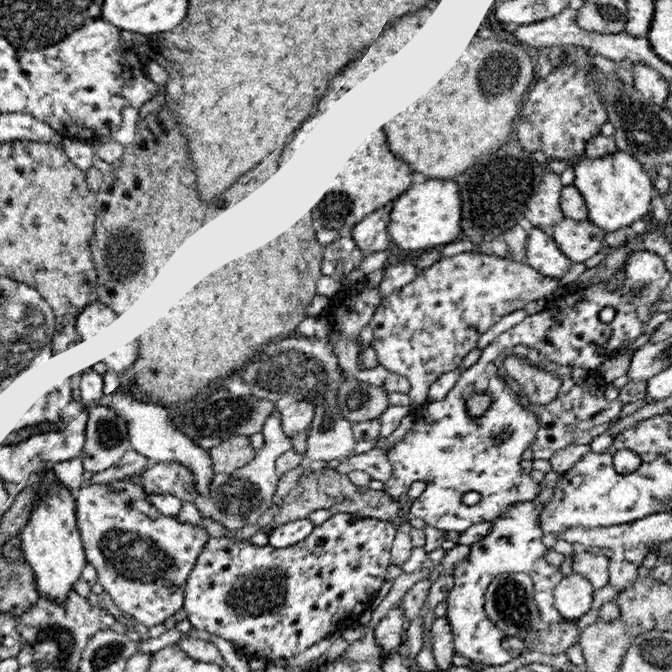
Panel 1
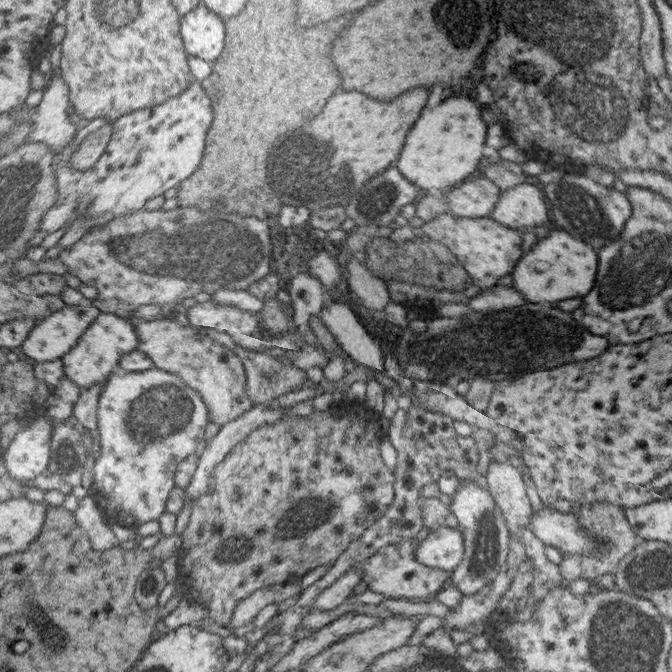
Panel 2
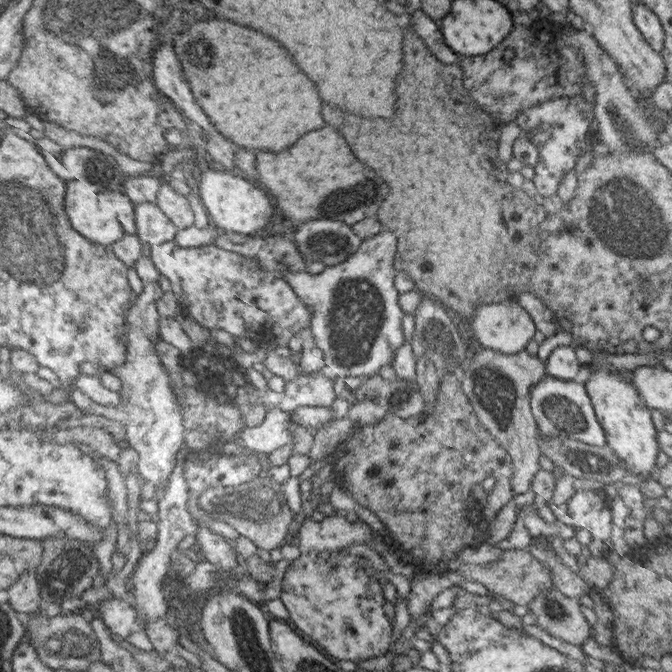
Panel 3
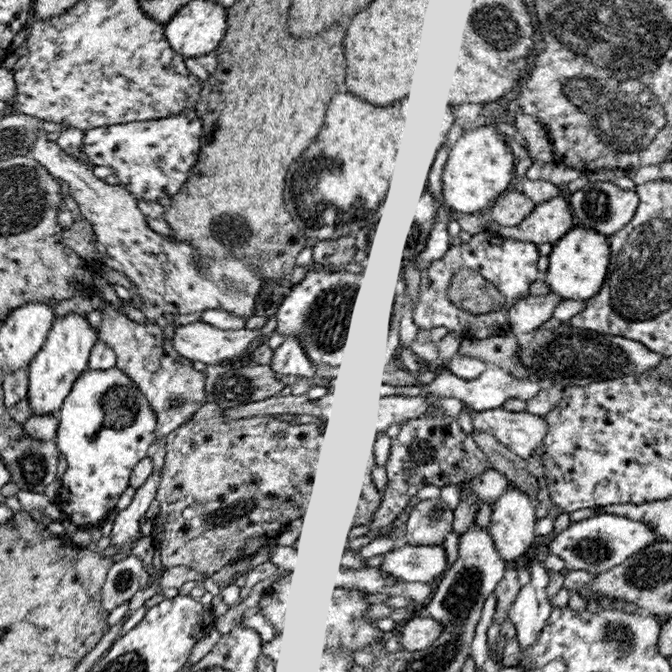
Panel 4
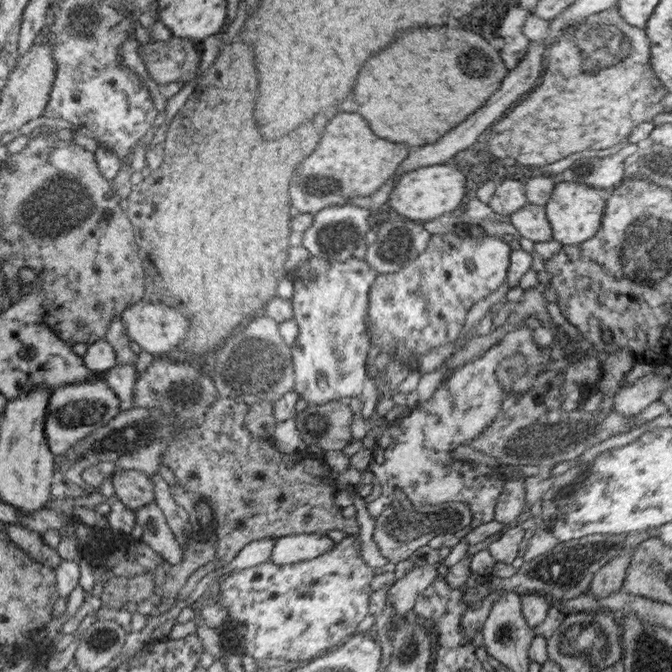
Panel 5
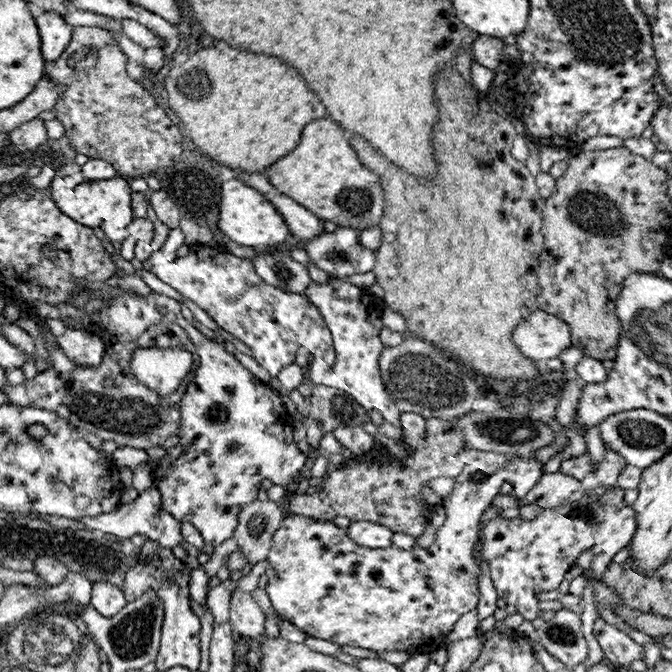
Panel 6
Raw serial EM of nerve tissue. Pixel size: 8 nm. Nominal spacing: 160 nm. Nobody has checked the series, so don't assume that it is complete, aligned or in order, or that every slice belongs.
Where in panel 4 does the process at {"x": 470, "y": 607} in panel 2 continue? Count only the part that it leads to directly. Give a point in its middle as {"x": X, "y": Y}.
{"x": 422, "y": 630}

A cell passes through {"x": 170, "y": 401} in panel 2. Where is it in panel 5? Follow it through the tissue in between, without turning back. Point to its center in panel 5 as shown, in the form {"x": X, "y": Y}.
{"x": 74, "y": 411}

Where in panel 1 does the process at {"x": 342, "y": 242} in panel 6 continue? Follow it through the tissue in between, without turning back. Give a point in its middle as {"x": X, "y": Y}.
{"x": 343, "y": 256}

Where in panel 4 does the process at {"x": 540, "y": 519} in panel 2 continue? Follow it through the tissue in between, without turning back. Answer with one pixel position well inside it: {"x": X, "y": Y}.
{"x": 601, "y": 543}

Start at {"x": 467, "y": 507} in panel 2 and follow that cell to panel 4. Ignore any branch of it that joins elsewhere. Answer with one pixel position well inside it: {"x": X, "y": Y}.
{"x": 459, "y": 601}

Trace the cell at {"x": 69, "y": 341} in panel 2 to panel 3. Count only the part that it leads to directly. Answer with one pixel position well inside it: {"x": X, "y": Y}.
{"x": 661, "y": 390}

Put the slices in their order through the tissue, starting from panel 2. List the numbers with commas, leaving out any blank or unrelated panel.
2, 4, 3, 5, 6, 1

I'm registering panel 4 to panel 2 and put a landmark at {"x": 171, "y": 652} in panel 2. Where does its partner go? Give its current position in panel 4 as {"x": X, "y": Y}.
{"x": 150, "y": 628}

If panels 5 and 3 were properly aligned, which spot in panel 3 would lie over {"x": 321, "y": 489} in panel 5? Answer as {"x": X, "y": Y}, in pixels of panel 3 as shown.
{"x": 353, "y": 465}

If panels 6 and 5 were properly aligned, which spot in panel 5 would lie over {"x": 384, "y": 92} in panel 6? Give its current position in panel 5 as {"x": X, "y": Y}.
{"x": 283, "y": 96}

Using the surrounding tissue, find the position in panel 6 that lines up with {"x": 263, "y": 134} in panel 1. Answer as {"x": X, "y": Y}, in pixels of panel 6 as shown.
{"x": 382, "y": 135}

